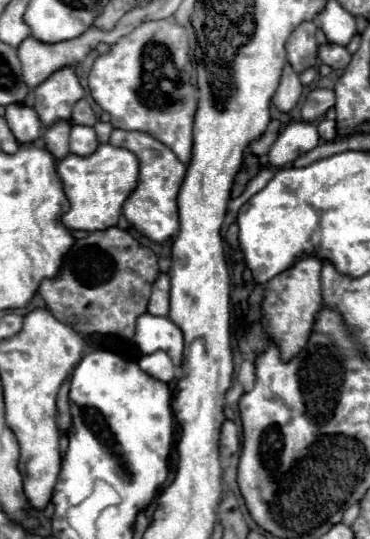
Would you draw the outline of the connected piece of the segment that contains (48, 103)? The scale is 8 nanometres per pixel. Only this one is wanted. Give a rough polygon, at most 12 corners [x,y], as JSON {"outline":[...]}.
{"outline":[[61,67],[35,89],[45,127],[69,119],[85,95],[73,67]]}

